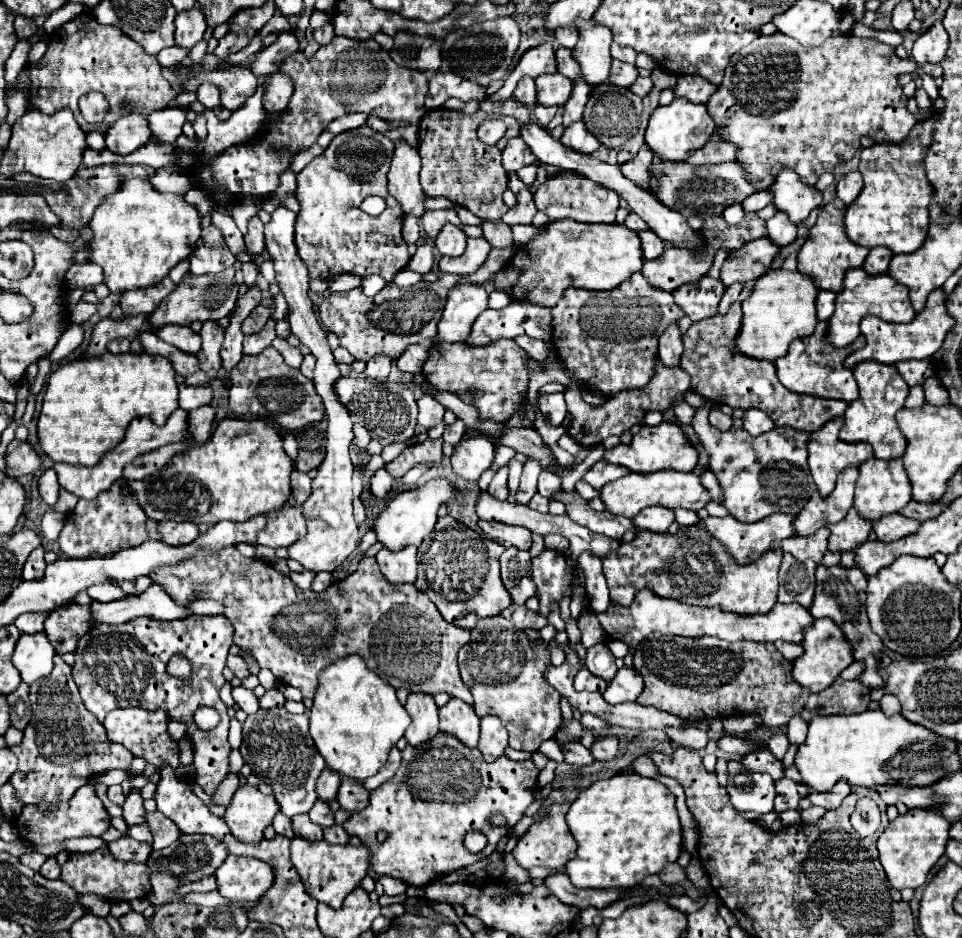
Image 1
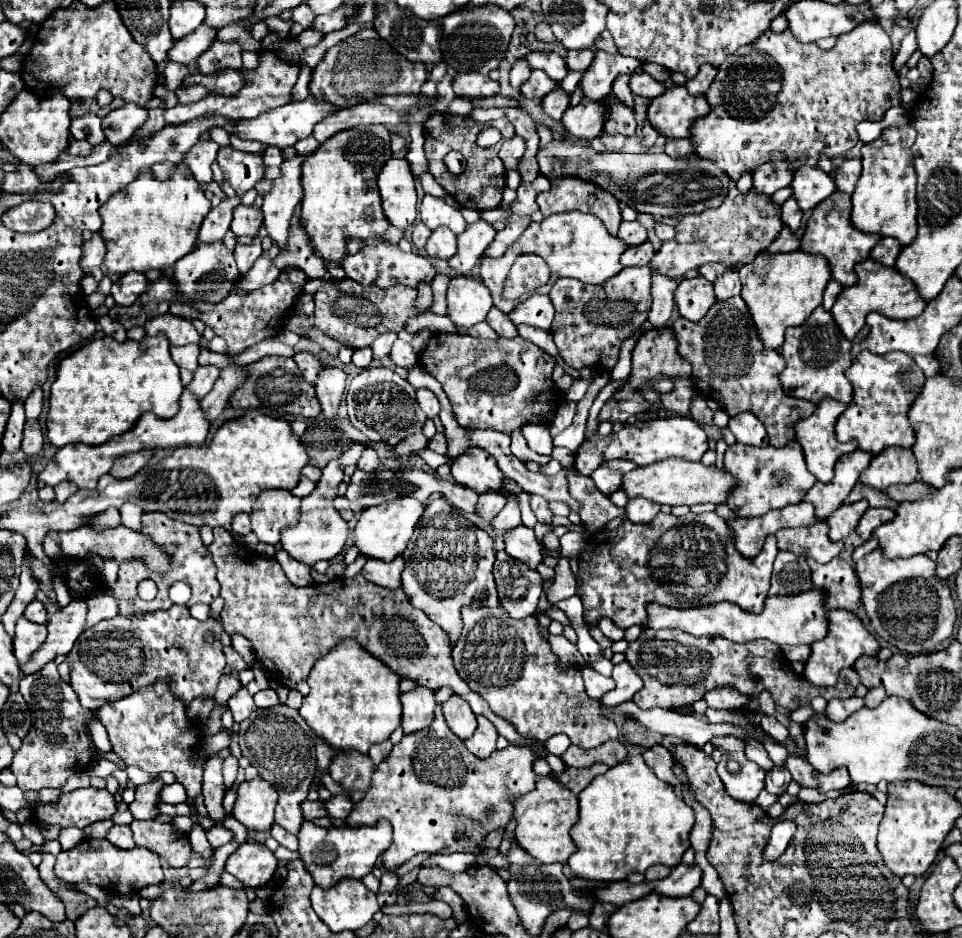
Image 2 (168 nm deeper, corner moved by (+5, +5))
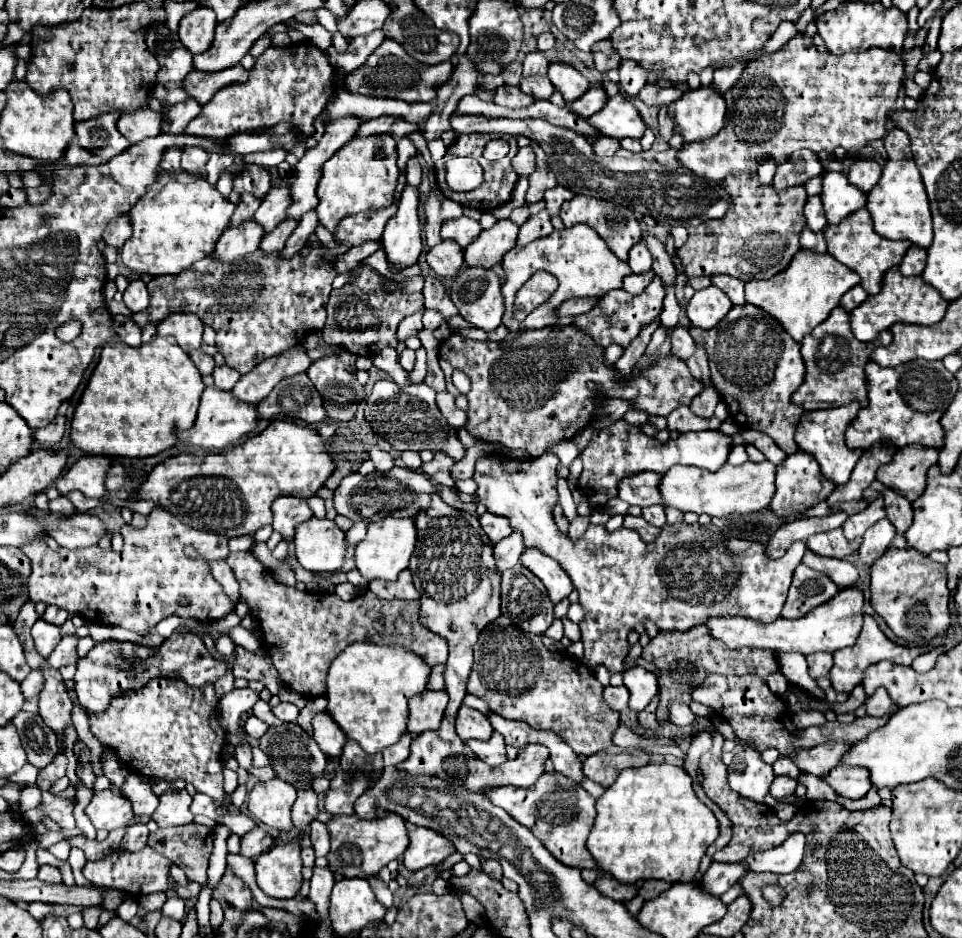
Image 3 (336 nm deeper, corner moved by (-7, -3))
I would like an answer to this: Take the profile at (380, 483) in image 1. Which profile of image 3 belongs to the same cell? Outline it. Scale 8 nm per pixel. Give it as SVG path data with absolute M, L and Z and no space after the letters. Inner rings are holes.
M379 447L371 449L371 461L375 463L375 469L377 469L377 471L389 471L389 469L393 467L391 455L389 455L387 451L379 449Z

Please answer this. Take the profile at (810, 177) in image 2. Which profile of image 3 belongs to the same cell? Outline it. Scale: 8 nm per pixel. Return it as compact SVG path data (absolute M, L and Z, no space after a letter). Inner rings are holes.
M823 173L821 201L825 209L827 223L839 223L845 215L851 215L861 205L865 205L865 193L857 191L843 173Z

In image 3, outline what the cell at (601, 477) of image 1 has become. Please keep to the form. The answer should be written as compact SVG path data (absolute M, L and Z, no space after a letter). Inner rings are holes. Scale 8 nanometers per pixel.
M649 471L629 475L619 481L617 497L621 501L627 501L629 505L639 505L639 507L661 503L661 497L657 495L657 479L661 479L661 475Z

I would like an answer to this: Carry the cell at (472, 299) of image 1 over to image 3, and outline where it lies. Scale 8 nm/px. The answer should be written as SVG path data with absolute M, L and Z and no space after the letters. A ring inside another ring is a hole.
M467 267L451 285L451 299L459 315L473 327L495 331L503 317L503 297L499 277L491 269Z

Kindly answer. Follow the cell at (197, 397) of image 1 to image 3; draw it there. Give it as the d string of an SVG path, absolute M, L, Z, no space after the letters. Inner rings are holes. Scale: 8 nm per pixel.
M227 365L215 367L215 371L213 371L215 387L219 387L219 389L223 389L223 391L231 391L233 385L239 381L239 377L241 377L241 375L239 375L237 371L233 371L231 367L227 367Z

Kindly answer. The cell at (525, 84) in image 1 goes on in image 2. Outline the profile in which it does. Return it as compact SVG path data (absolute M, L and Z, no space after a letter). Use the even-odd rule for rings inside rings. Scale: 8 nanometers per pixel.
M525 57L517 59L511 67L511 87L521 89L525 79L529 79L529 75L531 75L531 67L529 67L529 63L525 63Z

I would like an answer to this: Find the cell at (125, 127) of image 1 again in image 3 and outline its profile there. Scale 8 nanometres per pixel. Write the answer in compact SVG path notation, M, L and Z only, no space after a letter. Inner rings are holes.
M151 109L135 111L133 115L121 115L117 121L117 129L129 143L141 143L147 137L161 133L161 113Z

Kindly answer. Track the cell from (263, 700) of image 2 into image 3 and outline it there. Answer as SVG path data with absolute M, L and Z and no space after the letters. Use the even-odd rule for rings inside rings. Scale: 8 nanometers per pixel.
M279 703L279 705L273 707L271 711L273 711L273 715L279 717L281 721L295 721L297 715L299 715L299 709L297 709L295 705L291 705L291 703Z

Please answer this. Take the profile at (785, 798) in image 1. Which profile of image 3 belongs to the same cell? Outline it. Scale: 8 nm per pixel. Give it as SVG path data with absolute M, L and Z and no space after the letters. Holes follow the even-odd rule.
M775 777L773 785L771 785L771 795L775 799L785 799L795 795L795 787L797 787L797 779L791 777Z

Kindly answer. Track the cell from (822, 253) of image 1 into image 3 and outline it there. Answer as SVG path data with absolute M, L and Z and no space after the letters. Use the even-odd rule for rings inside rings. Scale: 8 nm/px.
M865 207L847 215L837 225L827 225L823 235L827 241L827 253L833 255L843 265L847 265L849 269L853 269L861 277L859 285L869 295L877 295L877 291L881 289L881 279L885 271L897 265L901 261L901 255L905 255L905 251L911 247L911 243L893 243L889 239L881 239L881 235L873 231L873 221L869 219L869 211Z

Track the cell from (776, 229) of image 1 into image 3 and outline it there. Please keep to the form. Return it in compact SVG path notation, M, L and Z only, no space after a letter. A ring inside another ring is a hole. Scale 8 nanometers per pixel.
M817 195L807 199L807 203L805 203L805 219L807 219L807 227L809 227L813 233L823 231L823 227L827 225L825 213L821 211L821 199L819 199Z

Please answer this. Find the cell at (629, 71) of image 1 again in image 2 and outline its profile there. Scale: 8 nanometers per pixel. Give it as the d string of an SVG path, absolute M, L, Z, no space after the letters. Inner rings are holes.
M621 75L613 83L613 95L629 109L633 109L633 93L629 89L629 75Z

